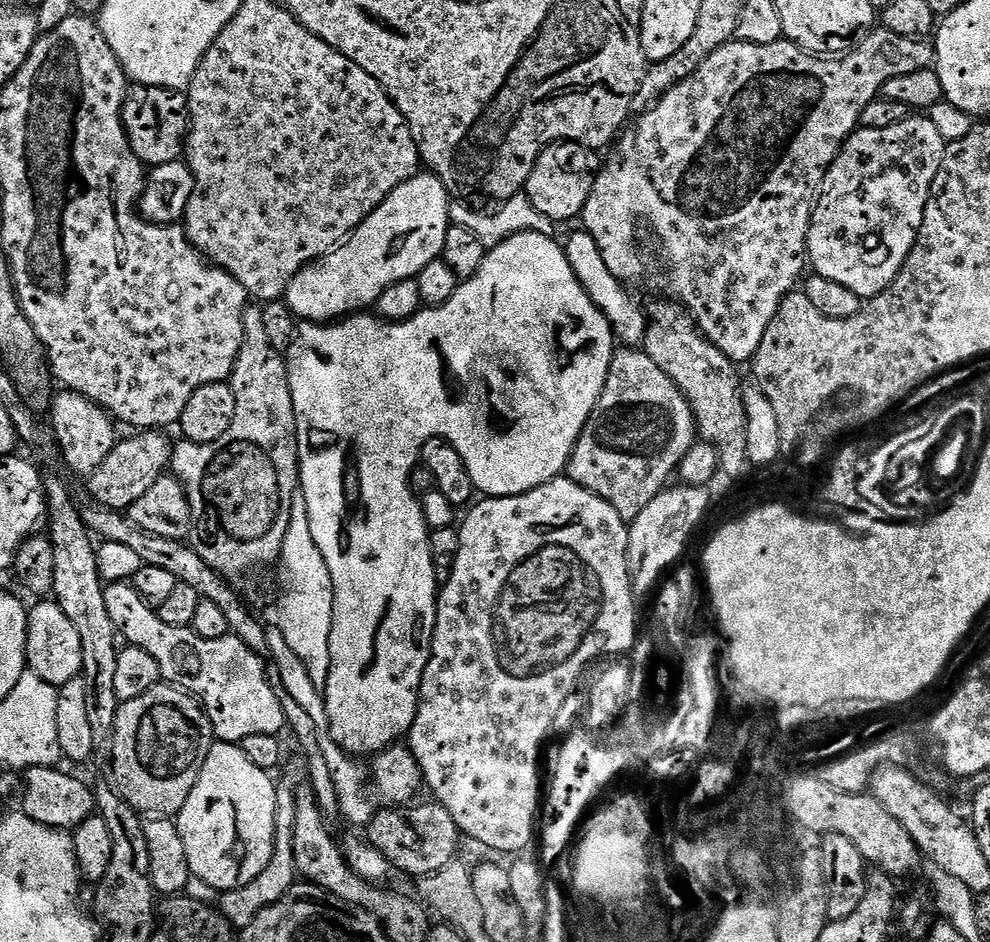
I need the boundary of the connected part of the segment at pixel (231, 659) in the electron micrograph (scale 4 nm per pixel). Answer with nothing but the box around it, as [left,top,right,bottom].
[104,582,285,744]

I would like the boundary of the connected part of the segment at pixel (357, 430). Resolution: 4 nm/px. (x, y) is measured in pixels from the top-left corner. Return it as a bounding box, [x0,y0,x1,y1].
[287,232,614,758]

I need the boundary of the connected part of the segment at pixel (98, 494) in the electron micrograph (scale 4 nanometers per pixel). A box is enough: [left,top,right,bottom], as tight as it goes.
[87,430,173,513]

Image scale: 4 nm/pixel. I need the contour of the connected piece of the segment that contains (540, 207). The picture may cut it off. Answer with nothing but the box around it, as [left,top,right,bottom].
[526,142,602,222]

